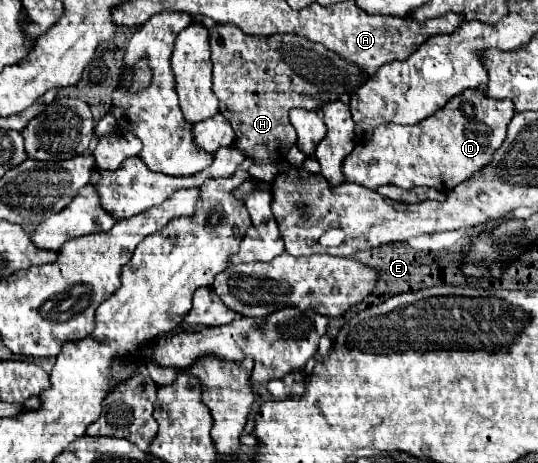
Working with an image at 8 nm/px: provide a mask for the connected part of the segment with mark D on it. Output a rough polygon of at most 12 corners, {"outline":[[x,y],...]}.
{"outline":[[464,91],[424,123],[384,123],[342,171],[368,189],[470,179],[512,101]]}

